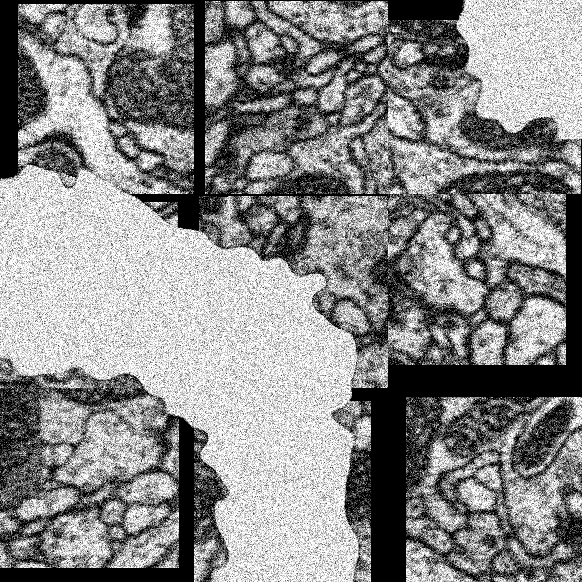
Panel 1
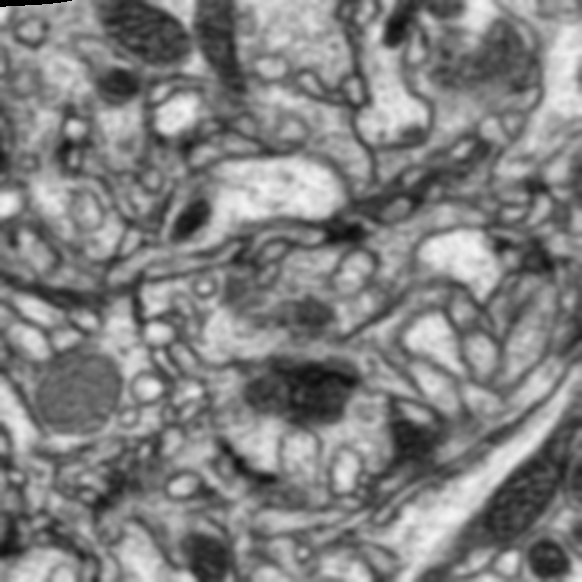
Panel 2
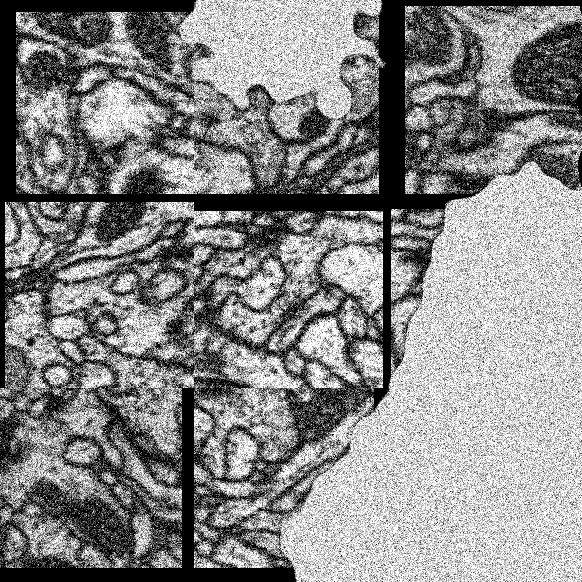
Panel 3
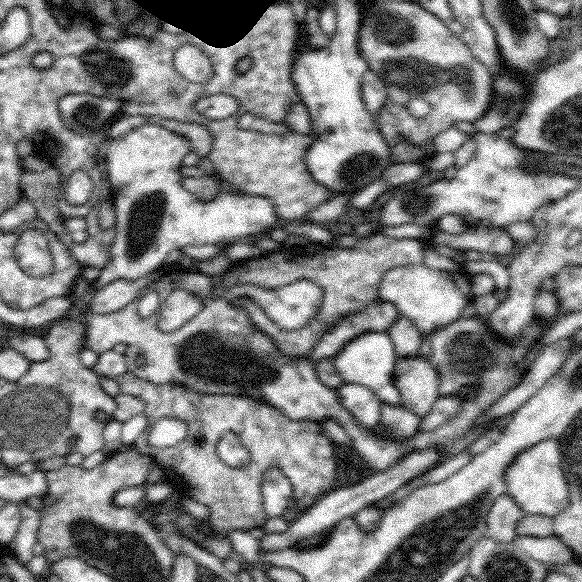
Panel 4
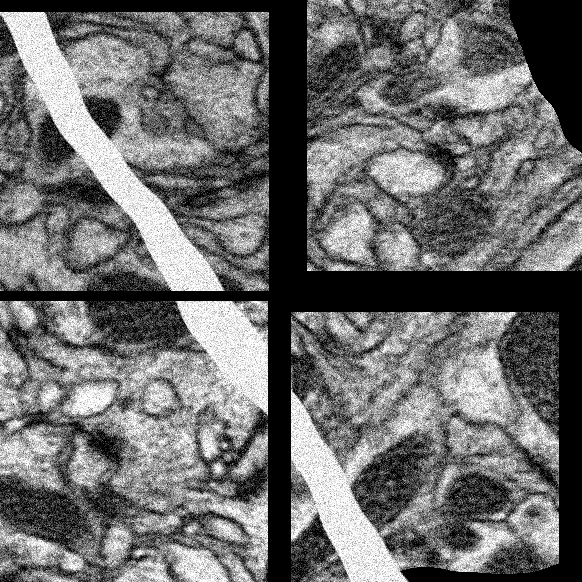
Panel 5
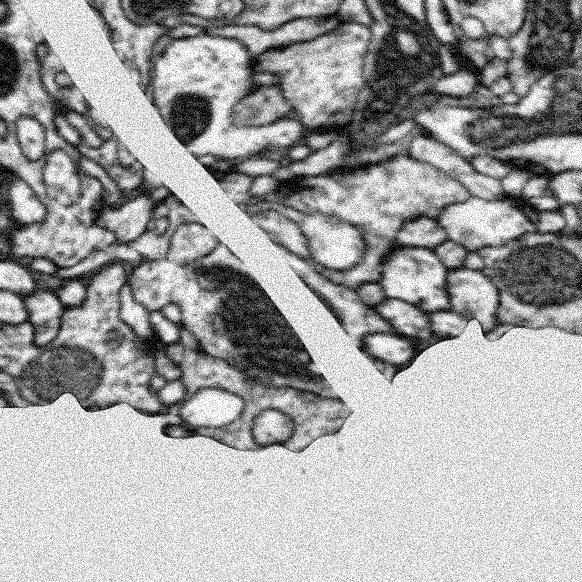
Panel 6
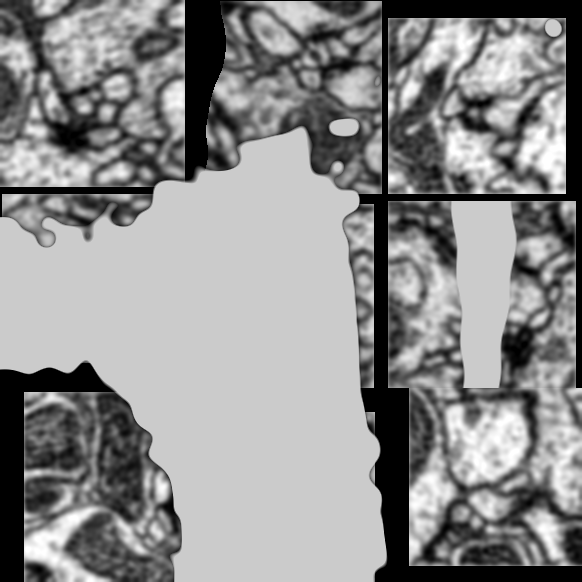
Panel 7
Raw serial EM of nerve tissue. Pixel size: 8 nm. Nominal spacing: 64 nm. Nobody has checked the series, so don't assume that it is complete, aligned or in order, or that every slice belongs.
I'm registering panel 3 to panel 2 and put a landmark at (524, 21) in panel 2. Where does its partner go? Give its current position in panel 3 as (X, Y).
(456, 16)

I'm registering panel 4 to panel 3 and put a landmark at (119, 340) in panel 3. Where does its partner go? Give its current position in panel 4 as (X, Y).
(149, 370)

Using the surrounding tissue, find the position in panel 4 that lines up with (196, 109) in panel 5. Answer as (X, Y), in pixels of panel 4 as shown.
(242, 179)

